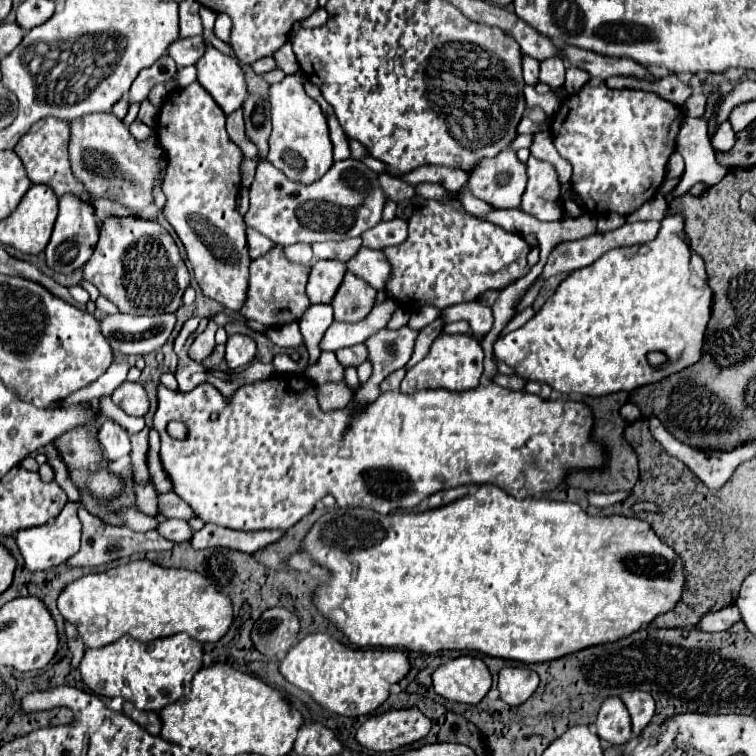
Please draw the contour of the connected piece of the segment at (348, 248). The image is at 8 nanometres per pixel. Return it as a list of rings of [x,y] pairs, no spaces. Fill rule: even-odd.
[[[360,238],[346,242],[320,242],[320,244],[312,244],[312,252],[316,258],[332,258],[346,262],[360,248],[360,244],[362,244]]]

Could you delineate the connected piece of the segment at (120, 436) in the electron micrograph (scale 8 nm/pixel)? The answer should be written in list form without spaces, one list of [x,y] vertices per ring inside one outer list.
[[[106,420],[104,426],[98,430],[98,442],[102,446],[102,454],[108,462],[114,462],[126,454],[130,454],[130,440],[128,432],[114,424],[112,420]]]

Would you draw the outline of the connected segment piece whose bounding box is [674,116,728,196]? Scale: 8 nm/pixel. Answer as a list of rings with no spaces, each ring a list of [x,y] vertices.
[[[686,116],[676,138],[676,150],[682,154],[686,162],[686,170],[680,178],[680,184],[674,196],[682,196],[690,190],[692,184],[704,182],[706,186],[714,186],[726,176],[726,168],[720,166],[714,158],[714,150],[710,146],[708,128],[704,118]]]

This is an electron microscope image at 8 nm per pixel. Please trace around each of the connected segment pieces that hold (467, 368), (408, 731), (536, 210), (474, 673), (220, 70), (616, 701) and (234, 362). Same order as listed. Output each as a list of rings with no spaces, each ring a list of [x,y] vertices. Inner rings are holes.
[[[440,334],[424,360],[420,360],[414,368],[410,368],[402,380],[400,390],[406,394],[414,394],[424,388],[446,388],[446,390],[468,390],[480,384],[482,376],[482,346],[480,342],[470,334]]]
[[[416,706],[404,710],[388,710],[370,716],[356,732],[356,740],[374,752],[390,752],[400,746],[424,738],[432,728],[432,720]]]
[[[534,156],[528,158],[528,186],[522,198],[522,210],[538,220],[560,220],[562,218],[562,204],[560,200],[560,182],[556,170]]]
[[[458,656],[442,664],[432,674],[434,690],[454,702],[478,704],[492,686],[486,664],[474,656]]]
[[[208,44],[202,58],[196,62],[196,70],[198,82],[210,92],[210,96],[226,114],[242,106],[246,96],[246,82],[236,58],[230,58]]]
[[[610,696],[602,702],[596,718],[596,732],[602,740],[606,740],[612,746],[620,746],[630,740],[630,716],[624,702],[618,696]]]
[[[234,334],[226,342],[226,362],[232,370],[248,366],[256,356],[256,342],[246,334]]]

